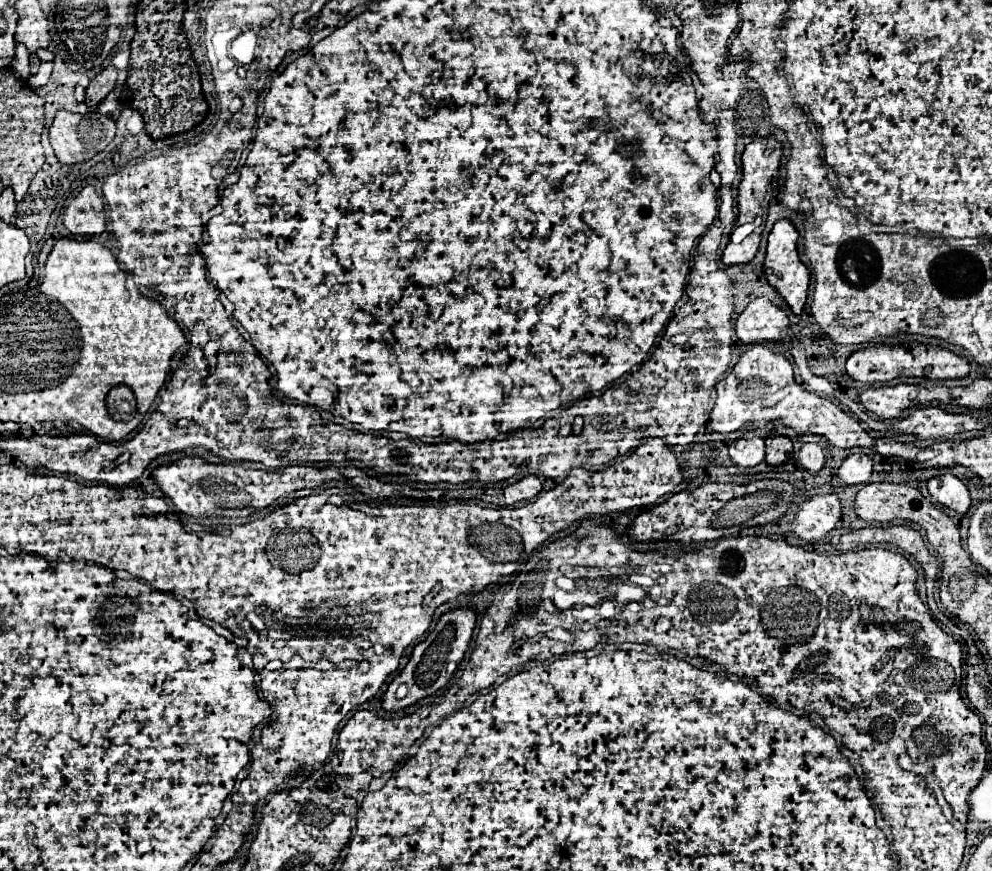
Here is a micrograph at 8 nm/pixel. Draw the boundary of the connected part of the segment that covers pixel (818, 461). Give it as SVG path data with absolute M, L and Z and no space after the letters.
M803 444L799 452L799 460L801 460L801 466L811 474L819 474L819 470L825 466L825 456L819 444Z

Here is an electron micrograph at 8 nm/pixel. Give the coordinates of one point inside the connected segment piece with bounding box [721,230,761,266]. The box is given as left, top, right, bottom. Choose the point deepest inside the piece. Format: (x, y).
(742, 253)

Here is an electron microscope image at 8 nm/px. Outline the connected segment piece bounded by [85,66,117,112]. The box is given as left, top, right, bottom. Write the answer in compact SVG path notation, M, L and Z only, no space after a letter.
M115 66L105 68L99 76L93 78L93 82L87 86L87 92L85 92L85 104L87 104L89 112L93 112L99 106L99 102L105 100L105 96L115 88L115 82L117 82Z

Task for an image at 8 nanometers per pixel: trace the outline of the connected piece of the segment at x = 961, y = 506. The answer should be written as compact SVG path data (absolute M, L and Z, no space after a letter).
M945 474L941 478L931 478L927 482L927 488L929 488L929 494L935 498L937 504L943 504L957 514L967 514L967 510L971 506L969 490L953 474Z

